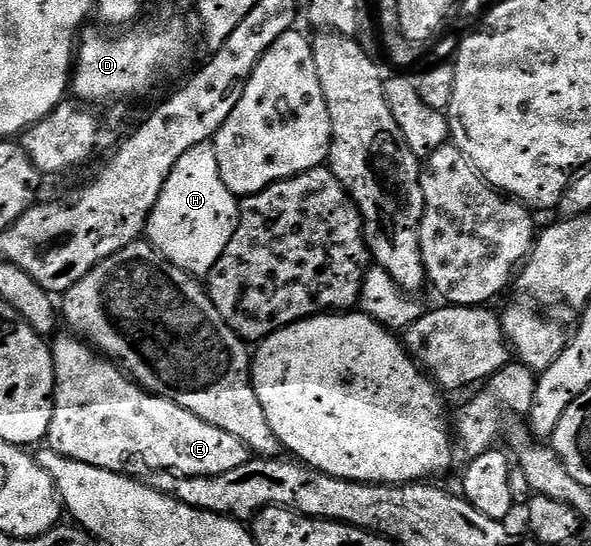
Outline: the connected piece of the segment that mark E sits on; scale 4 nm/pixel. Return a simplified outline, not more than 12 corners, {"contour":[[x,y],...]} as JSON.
{"contour":[[83,340],[50,344],[51,451],[111,472],[226,474],[234,434]]}

